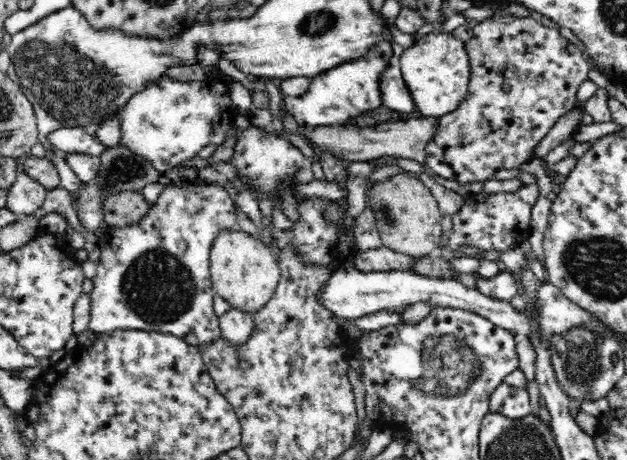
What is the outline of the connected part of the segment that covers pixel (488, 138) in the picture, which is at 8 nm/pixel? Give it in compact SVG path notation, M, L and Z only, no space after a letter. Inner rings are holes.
M504 6L491 7L493 15L473 25L471 39L464 42L470 59L468 94L457 109L439 118L436 134L424 153L430 170L460 184L484 183L498 170L519 168L534 159L538 142L565 112L576 106L578 86L588 79L591 69L587 54L562 36L559 30L546 27L532 17L514 17L504 11ZM504 82L510 84L509 92L502 89Z

